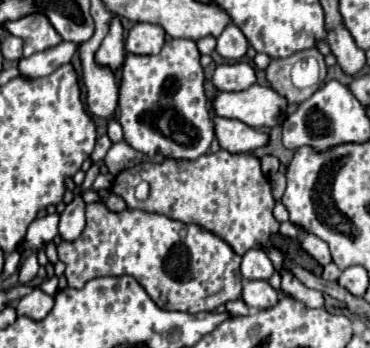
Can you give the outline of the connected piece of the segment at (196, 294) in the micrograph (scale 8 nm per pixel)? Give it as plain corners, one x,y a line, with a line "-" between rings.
86,204
86,228
74,242
60,242
58,258
66,264
66,278
70,288
82,288
88,280
100,276
132,276
140,282
146,294
162,310
180,310
188,314
214,312
218,306
238,300
242,294
240,256
216,234
202,230
196,224
182,224
178,220
150,214
144,210
110,212
104,204

